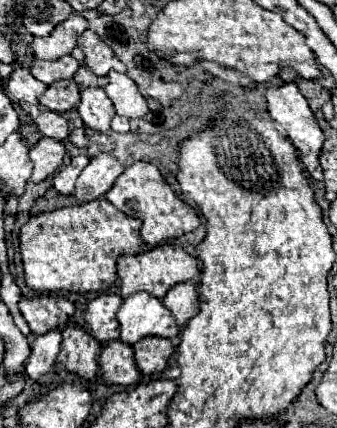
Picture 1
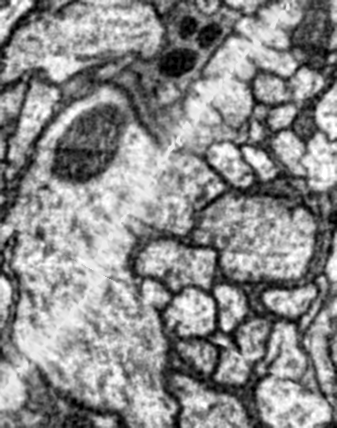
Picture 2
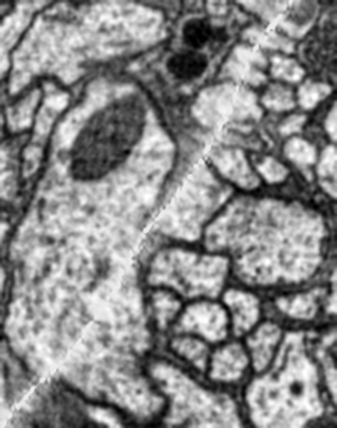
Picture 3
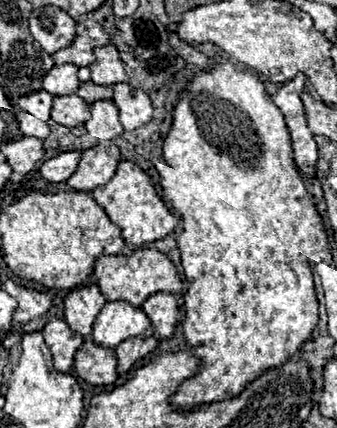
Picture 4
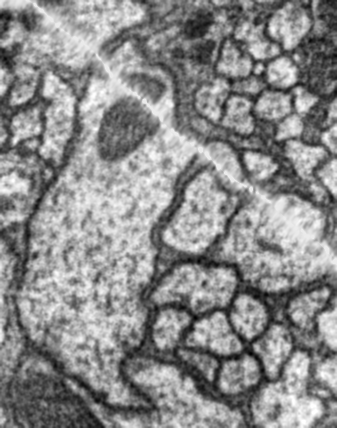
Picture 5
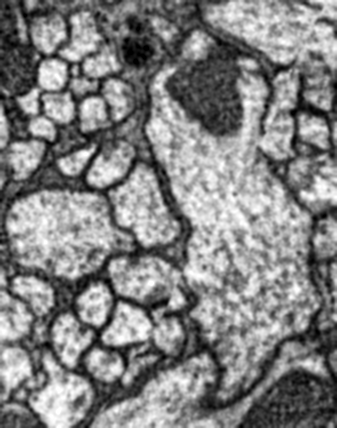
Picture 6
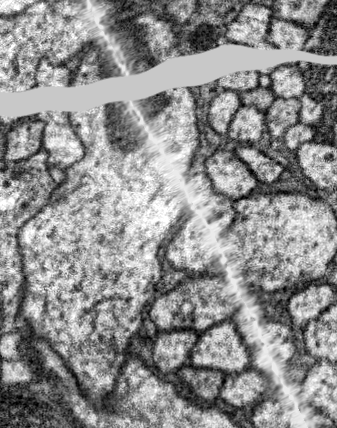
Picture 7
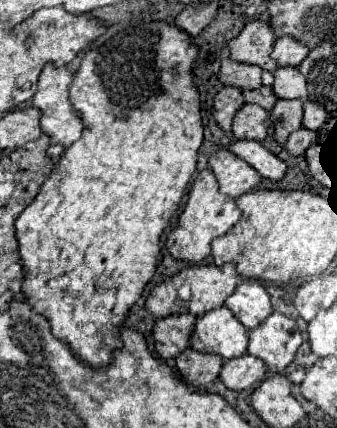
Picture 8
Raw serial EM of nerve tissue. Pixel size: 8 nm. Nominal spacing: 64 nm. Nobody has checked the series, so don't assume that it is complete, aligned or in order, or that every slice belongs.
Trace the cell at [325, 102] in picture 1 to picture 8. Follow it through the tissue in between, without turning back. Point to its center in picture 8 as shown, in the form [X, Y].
[19, 126]

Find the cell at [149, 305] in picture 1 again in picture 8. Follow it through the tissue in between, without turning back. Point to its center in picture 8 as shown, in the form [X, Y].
[220, 333]

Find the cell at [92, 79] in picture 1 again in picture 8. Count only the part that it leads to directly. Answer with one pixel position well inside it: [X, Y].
[263, 96]

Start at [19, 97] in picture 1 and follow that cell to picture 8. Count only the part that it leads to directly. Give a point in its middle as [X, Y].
[314, 117]

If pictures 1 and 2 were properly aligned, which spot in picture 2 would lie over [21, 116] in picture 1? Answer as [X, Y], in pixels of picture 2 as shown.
[310, 107]

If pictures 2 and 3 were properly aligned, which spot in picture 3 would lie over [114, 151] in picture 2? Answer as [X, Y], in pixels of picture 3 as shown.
[123, 155]

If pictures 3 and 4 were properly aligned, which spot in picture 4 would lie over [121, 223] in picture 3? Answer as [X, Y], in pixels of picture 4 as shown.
[202, 215]

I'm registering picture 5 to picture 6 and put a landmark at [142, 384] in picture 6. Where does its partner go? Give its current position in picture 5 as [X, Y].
[196, 382]

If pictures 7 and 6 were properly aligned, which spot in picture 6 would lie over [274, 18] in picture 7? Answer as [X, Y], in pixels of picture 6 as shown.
[63, 24]

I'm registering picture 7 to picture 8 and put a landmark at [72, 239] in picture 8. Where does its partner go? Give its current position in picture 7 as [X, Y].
[75, 254]

